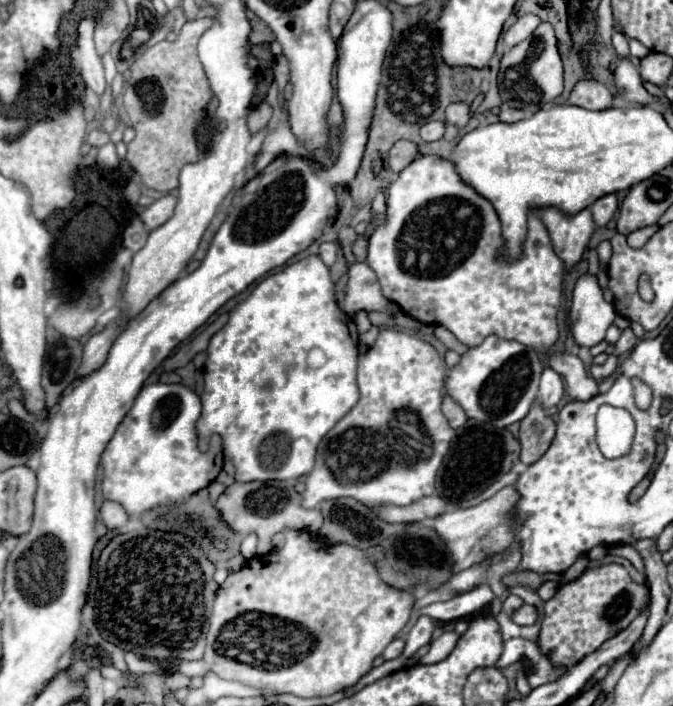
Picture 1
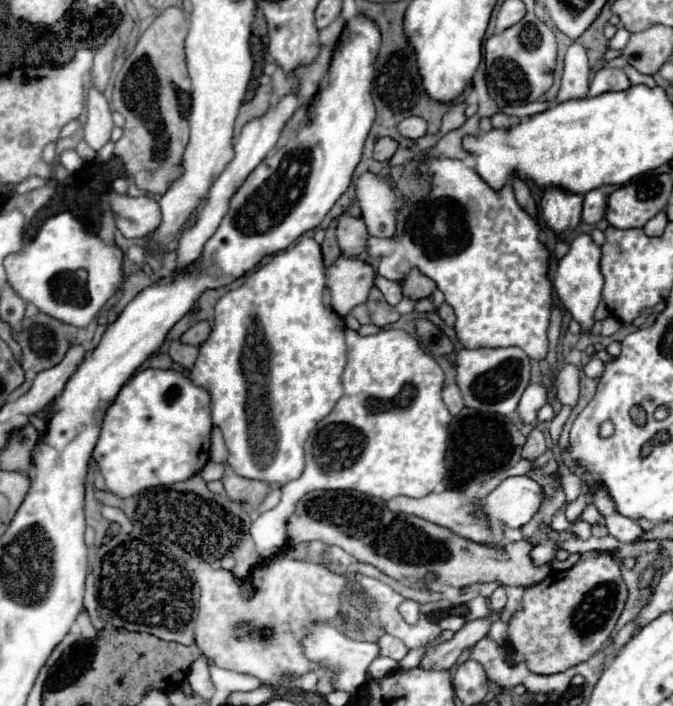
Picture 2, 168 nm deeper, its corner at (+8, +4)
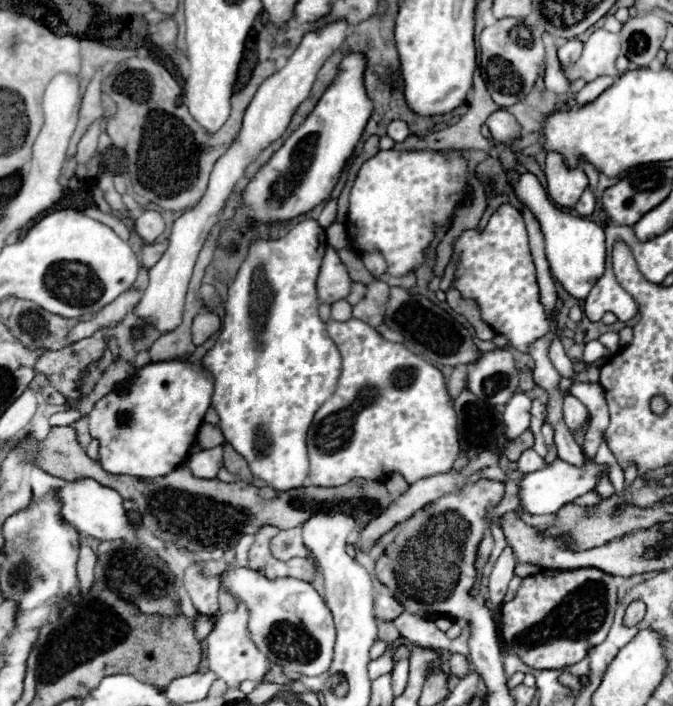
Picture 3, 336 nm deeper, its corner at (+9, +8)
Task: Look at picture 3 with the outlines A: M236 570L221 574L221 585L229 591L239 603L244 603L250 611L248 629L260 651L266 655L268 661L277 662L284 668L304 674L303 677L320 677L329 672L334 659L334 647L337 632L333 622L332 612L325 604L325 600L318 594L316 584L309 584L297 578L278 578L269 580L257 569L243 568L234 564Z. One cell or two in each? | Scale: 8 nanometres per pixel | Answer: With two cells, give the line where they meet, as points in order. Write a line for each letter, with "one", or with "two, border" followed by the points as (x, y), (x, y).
A: one

